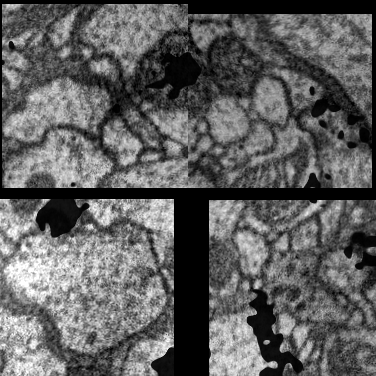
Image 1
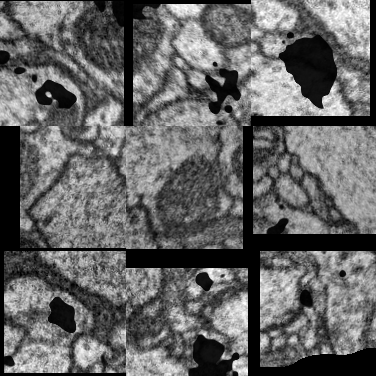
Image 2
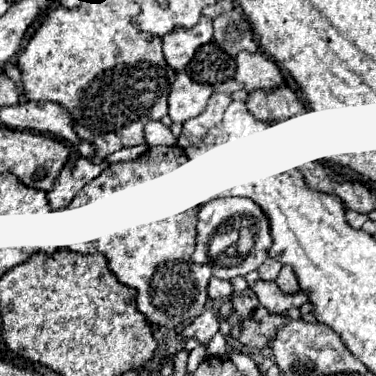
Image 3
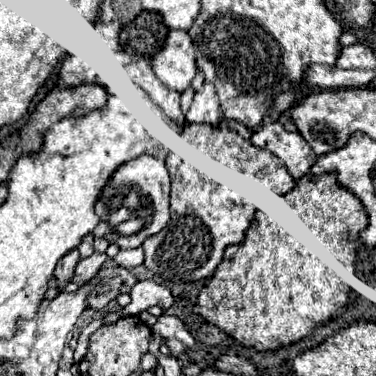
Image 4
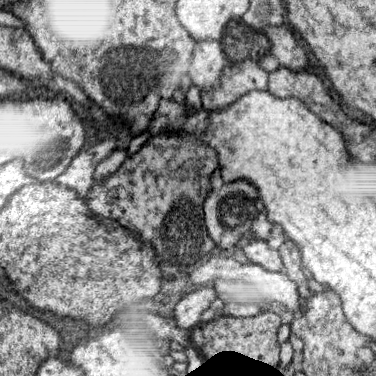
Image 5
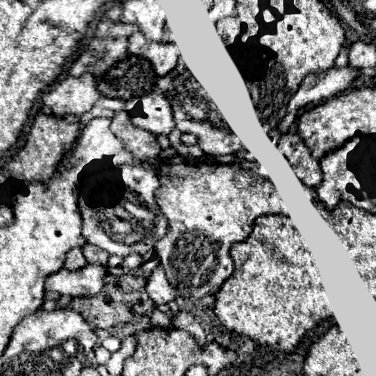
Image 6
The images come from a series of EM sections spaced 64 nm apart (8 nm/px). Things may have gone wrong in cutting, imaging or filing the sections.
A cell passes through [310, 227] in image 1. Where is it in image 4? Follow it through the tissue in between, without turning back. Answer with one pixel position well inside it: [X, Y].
[86, 244]

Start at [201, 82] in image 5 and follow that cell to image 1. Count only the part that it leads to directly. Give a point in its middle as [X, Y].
[229, 123]

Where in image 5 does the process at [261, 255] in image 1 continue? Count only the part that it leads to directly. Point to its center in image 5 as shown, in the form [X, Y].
[189, 311]

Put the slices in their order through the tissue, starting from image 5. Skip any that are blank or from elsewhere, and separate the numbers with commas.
5, 2, 4, 3, 6, 1

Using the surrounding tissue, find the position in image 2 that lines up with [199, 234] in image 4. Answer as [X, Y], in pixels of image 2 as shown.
[180, 189]

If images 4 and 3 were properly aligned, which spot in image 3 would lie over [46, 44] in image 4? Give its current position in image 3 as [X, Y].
[291, 41]

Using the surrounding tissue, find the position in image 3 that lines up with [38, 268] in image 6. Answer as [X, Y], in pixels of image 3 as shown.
[324, 277]

